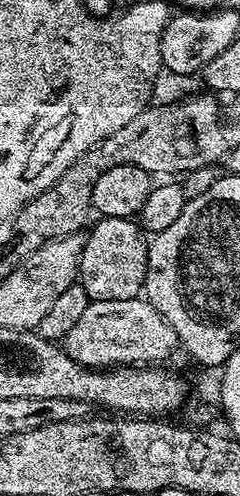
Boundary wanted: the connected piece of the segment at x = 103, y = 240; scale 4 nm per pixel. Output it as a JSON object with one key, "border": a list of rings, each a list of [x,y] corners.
{"border":[[[103,216],[96,222],[98,224],[94,223],[85,236],[85,245],[77,267],[77,280],[83,290],[87,290],[90,301],[138,299],[145,286],[149,265],[150,241],[146,233],[133,218]]]}

